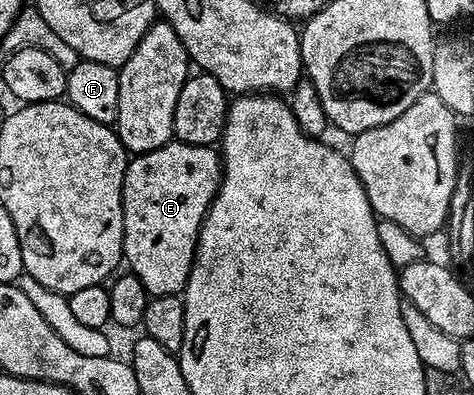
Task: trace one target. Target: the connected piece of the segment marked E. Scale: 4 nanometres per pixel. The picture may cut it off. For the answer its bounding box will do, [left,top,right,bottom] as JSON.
[123,141,221,296]

